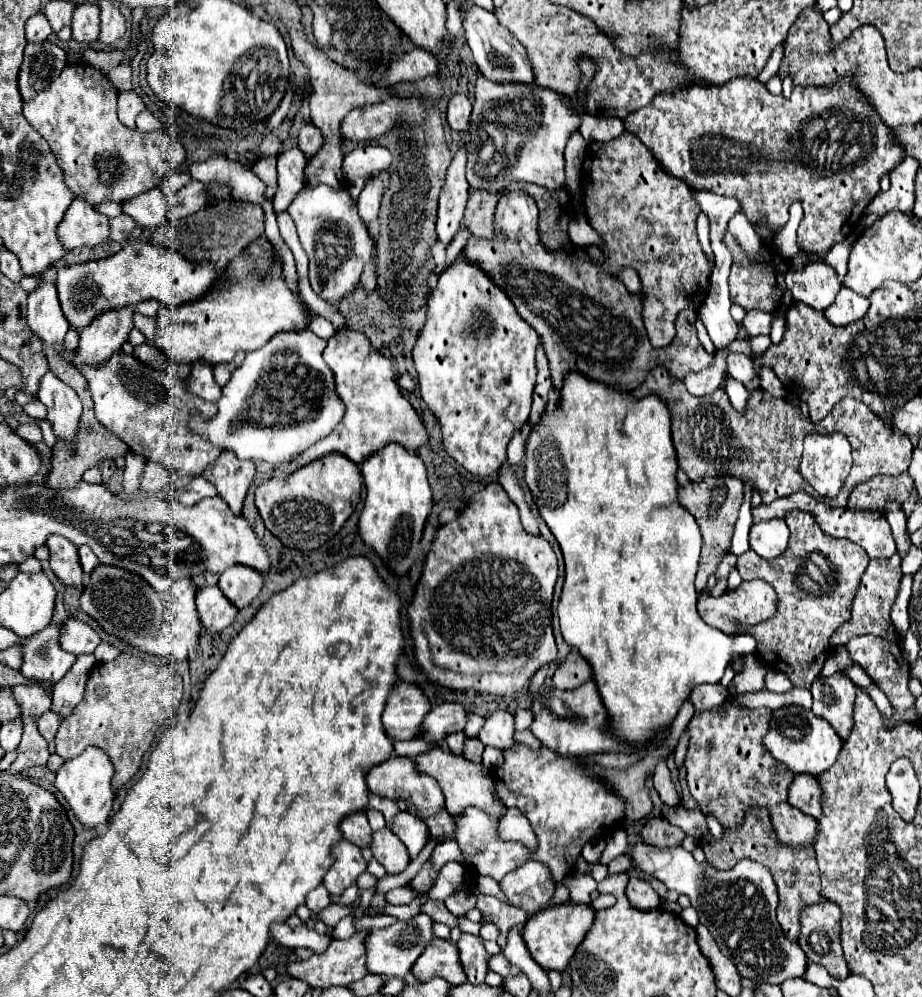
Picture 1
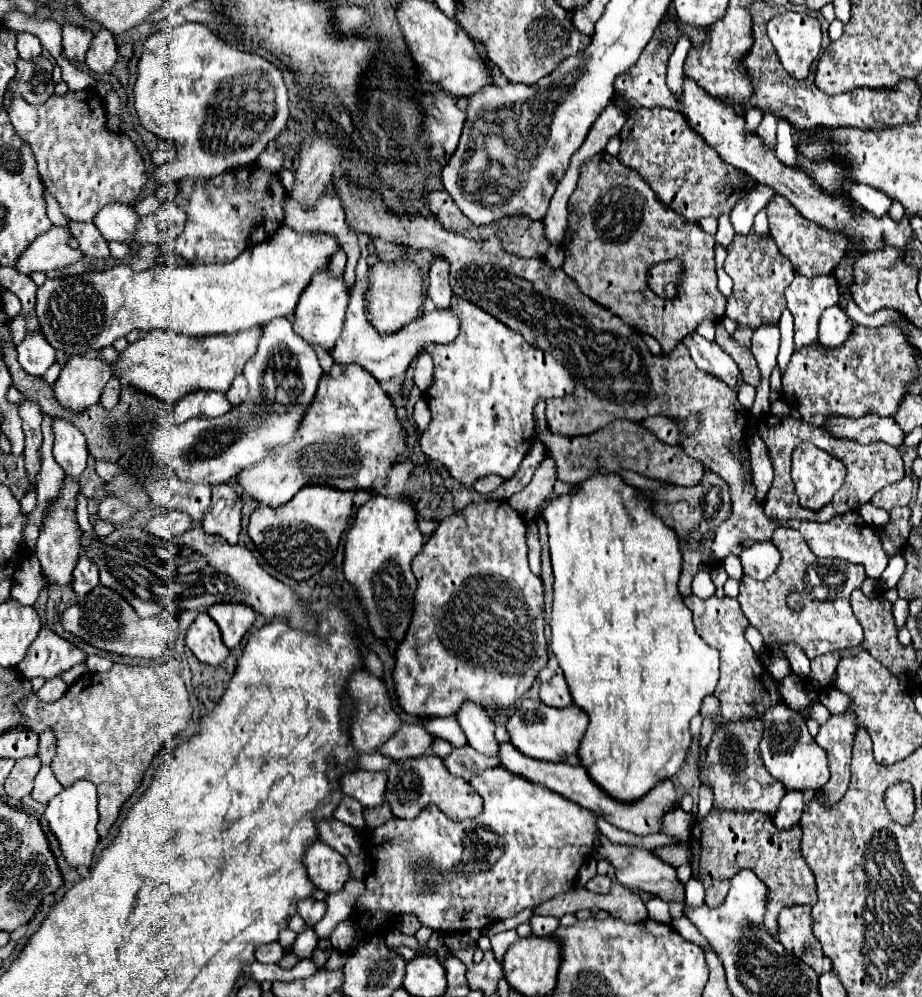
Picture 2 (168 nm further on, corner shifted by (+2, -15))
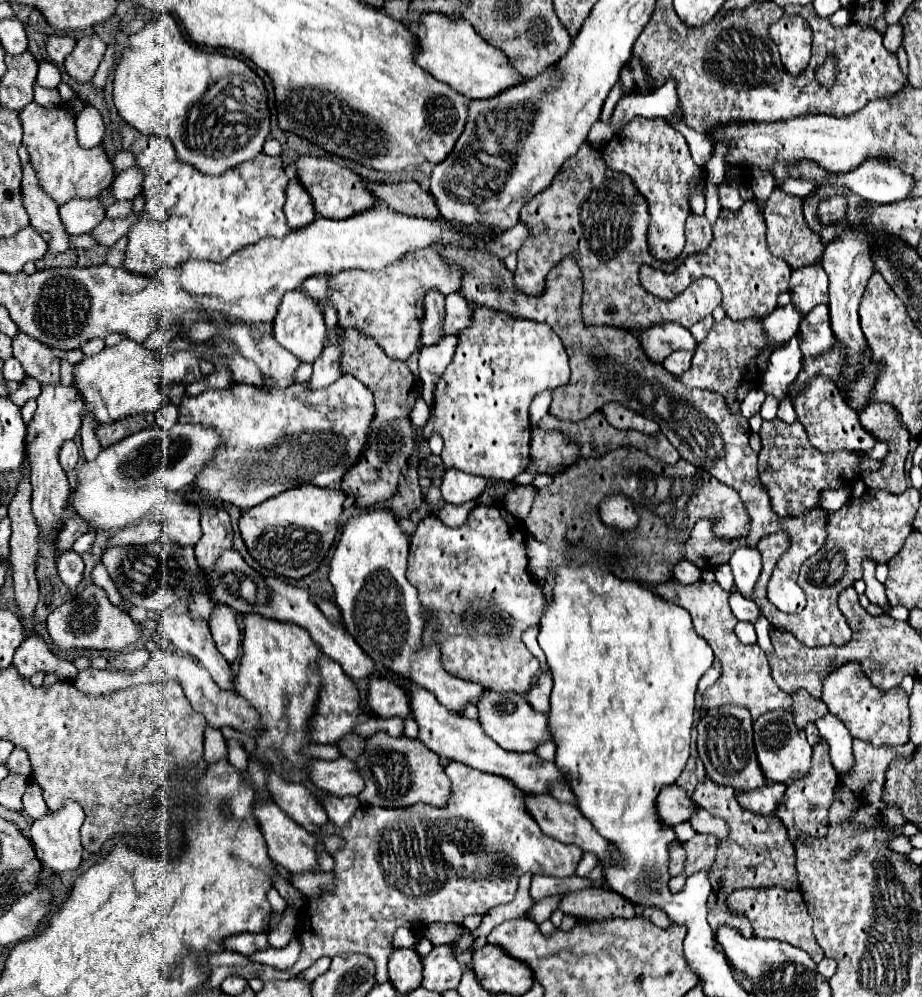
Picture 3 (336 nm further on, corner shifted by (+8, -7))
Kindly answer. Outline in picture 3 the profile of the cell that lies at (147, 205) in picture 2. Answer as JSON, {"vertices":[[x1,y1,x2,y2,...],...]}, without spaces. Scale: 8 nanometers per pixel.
{"vertices":[[124,200,124,202,114,202,108,208,108,218,126,218,132,212,132,202]]}

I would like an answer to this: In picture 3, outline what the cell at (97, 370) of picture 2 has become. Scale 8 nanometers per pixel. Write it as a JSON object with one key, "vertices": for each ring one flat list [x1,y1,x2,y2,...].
{"vertices":[[72,384,68,386,46,386,38,396,38,408,26,426,24,448,30,460,30,482,32,482,32,514,42,528,44,534,56,536,60,530,60,520,64,512,64,504,70,496,70,484,62,466,58,462,58,452,66,440,72,440,82,426,82,410,84,402]]}

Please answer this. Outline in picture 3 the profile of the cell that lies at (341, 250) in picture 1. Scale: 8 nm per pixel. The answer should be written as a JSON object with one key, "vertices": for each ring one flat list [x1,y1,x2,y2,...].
{"vertices":[[292,290,284,294,284,300,280,302,278,314,274,318,274,338,280,342,282,348,292,352,300,362,312,364,324,350,324,318,322,308,316,304,314,298,308,298,300,290]]}

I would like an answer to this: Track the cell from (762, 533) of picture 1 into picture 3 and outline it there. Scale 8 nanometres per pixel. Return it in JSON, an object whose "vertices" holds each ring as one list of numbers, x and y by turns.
{"vertices":[[738,548,732,558,730,558,730,568,732,568,732,576,734,576,734,586,738,588,738,592,752,600,754,596,754,586,756,580,760,576,762,570,762,558,760,552,756,548]]}

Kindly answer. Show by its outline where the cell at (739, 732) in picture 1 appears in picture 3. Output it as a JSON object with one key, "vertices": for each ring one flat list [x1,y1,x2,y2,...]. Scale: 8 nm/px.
{"vertices":[[724,704,706,710,706,716,698,722,698,756,716,784,732,786,734,790,754,790,766,784,760,766,756,764,756,752,752,748,752,718,744,706]]}

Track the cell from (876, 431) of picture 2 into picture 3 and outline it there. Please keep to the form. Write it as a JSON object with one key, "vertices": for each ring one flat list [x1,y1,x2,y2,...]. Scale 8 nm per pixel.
{"vertices":[[816,376,816,380,812,380,812,384,806,384,800,390,800,396,796,400,792,400,792,406,798,414,800,424,804,424,810,444,814,448,818,448,820,452,840,452,840,450,868,452,876,444,876,438,862,428,862,424,858,420,858,412,848,408,846,400,840,394,840,390,836,388,836,384,832,384,832,380,824,380,824,376]]}

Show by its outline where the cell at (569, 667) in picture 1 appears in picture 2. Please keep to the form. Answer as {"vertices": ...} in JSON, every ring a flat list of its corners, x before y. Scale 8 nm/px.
{"vertices":[[558,672,556,676,552,676,548,682,540,684,542,686,542,694,540,694,540,700,548,706,554,706,554,708,566,708,566,706,572,706,572,696,570,696,570,688,566,684,566,678,562,672]]}

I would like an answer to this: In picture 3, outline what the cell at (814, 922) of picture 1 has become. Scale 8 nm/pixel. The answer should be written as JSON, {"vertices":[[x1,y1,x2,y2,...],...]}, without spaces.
{"vertices":[[746,888,740,892,732,892,728,896,728,908,732,908,732,912,740,912,740,914,748,916,756,938,774,938,780,942,788,942,788,944,804,950,814,962,820,962,824,958,824,952,812,934,812,918,808,916,800,890]]}

